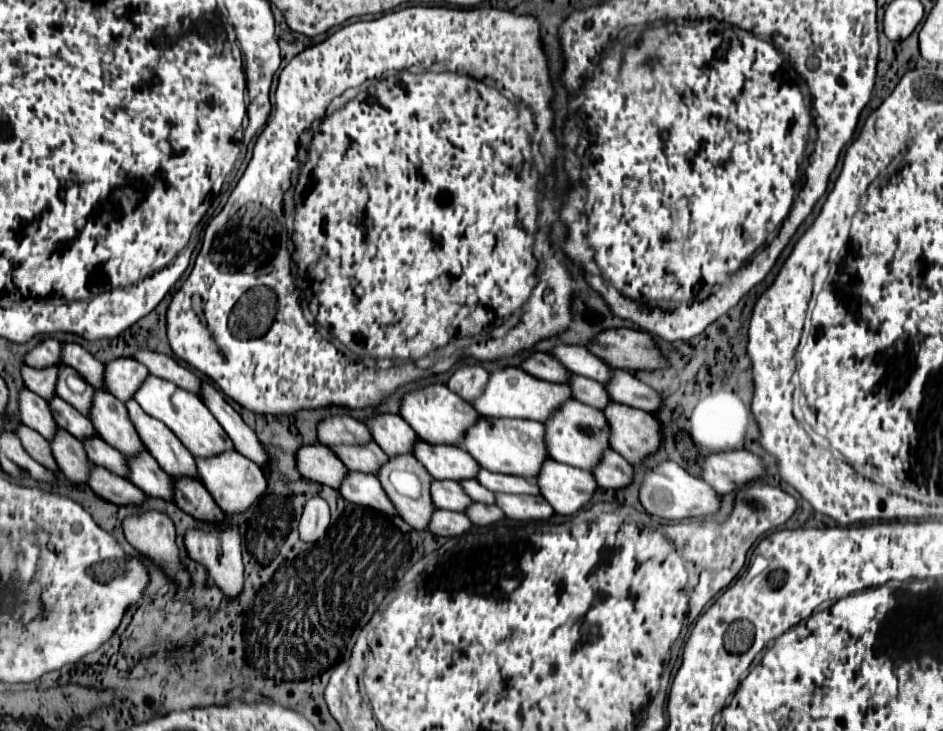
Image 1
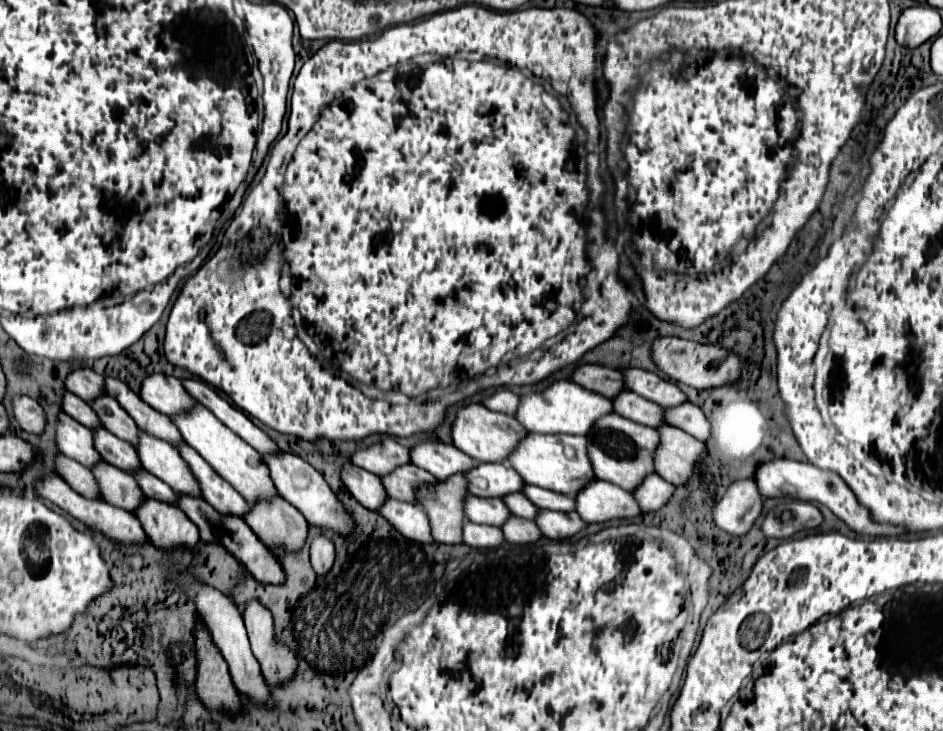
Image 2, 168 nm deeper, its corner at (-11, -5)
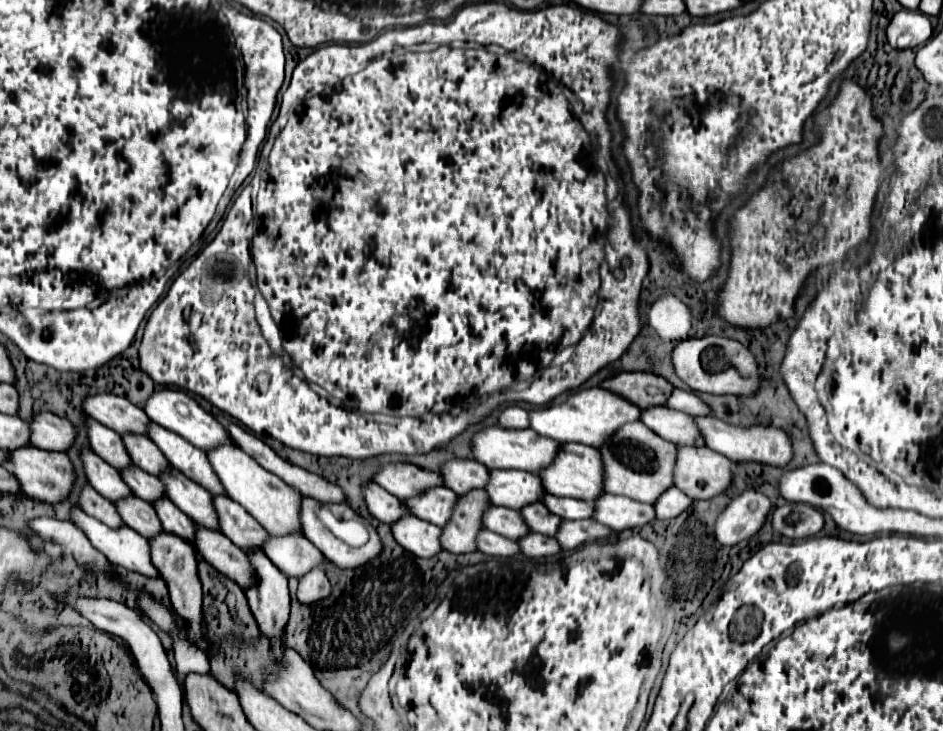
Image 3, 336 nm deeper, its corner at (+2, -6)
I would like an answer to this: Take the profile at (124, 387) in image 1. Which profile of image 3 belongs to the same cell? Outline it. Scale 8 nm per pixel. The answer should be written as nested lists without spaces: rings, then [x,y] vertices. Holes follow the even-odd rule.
[[[173,388],[155,390],[149,396],[149,400],[145,402],[145,408],[143,410],[145,410],[145,414],[153,422],[159,422],[159,426],[167,426],[167,430],[175,430],[179,436],[187,438],[187,442],[191,442],[193,446],[197,446],[201,450],[211,450],[215,446],[219,446],[221,442],[231,442],[231,438],[227,438],[227,432],[219,426],[219,422],[215,422],[215,418],[209,412],[205,412],[183,390],[173,390]]]

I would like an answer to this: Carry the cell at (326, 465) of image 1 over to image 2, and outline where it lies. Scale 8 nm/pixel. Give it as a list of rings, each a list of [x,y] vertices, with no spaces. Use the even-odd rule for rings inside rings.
[[[352,463],[344,465],[342,469],[342,481],[348,487],[348,491],[368,509],[378,511],[378,505],[388,499],[388,493],[384,493],[384,485],[378,475],[368,473],[366,469],[360,469]]]

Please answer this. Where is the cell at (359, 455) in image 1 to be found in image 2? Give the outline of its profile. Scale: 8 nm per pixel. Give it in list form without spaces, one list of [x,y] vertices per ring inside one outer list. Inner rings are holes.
[[[404,465],[404,467],[398,467],[392,475],[382,477],[382,483],[392,499],[420,505],[420,501],[416,501],[416,489],[420,485],[432,485],[434,479],[436,477],[432,477],[428,471],[416,465]]]

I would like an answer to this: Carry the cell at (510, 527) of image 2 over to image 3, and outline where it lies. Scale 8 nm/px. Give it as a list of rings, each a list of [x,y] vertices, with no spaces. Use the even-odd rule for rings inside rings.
[[[531,532],[531,534],[525,534],[523,538],[517,540],[521,552],[529,558],[541,558],[541,556],[553,556],[561,550],[561,546],[555,542],[555,538],[549,538],[549,536],[543,536],[543,534],[537,534],[537,532]]]

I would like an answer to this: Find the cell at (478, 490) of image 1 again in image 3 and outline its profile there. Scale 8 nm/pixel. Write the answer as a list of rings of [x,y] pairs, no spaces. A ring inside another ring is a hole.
[[[539,502],[527,504],[519,512],[521,512],[525,524],[529,526],[529,530],[545,534],[545,536],[555,536],[555,526],[559,526],[561,518],[551,514],[543,504],[539,504]]]

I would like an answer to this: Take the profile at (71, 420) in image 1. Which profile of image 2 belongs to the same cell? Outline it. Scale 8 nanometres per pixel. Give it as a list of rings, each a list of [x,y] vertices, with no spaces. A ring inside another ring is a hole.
[[[106,429],[94,431],[94,443],[104,461],[108,461],[110,465],[116,465],[118,469],[124,469],[126,473],[128,469],[136,469],[136,465],[140,465],[140,459],[136,457],[136,449],[132,449],[130,443],[118,439]]]

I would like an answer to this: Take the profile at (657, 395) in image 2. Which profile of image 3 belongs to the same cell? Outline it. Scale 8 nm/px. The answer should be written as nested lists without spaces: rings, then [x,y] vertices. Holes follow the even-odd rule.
[[[675,388],[671,392],[665,406],[673,408],[673,410],[681,410],[681,412],[691,414],[691,416],[707,416],[707,414],[711,414],[711,410],[693,392],[685,392],[685,390],[679,390],[679,388]]]

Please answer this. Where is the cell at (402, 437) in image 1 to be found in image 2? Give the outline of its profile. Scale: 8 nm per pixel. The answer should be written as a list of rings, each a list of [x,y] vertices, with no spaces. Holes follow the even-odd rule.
[[[418,443],[414,449],[410,449],[412,463],[430,471],[436,479],[444,481],[444,477],[452,477],[456,473],[466,473],[476,465],[472,457],[466,453],[460,453],[454,445],[444,443]]]

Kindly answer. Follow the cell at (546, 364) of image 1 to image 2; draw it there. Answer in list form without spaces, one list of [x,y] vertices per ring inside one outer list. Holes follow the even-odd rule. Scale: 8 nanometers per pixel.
[[[580,365],[572,379],[578,385],[590,391],[596,391],[608,399],[616,397],[616,393],[620,391],[628,391],[620,369],[610,369],[610,367],[600,367],[600,365]]]

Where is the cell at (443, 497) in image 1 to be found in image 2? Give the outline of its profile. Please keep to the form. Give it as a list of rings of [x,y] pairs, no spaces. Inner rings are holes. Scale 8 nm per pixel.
[[[466,497],[466,515],[472,523],[484,523],[502,527],[510,517],[510,509],[504,507],[502,499],[482,499],[482,497]]]

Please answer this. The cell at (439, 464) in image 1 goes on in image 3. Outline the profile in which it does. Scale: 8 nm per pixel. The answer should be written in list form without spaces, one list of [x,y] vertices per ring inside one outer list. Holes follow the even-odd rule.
[[[489,470],[485,492],[491,504],[515,510],[539,502],[539,494],[545,494],[543,486],[539,486],[539,478],[523,470]]]

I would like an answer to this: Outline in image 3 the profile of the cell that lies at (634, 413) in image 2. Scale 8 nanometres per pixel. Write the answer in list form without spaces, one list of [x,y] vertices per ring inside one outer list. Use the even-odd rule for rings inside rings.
[[[649,406],[641,410],[641,422],[651,428],[655,434],[669,442],[687,442],[687,444],[703,444],[691,416],[679,410],[671,410],[665,406]]]

